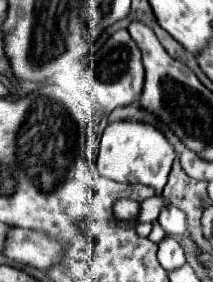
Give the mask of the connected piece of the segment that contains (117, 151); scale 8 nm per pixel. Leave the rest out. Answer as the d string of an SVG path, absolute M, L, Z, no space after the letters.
M119 121L119 123L109 123L101 137L97 169L103 177L107 177L111 181L143 183L143 185L153 187L155 195L161 195L175 158L176 153L173 146L167 143L167 139L163 137L161 131L157 131L145 123Z

